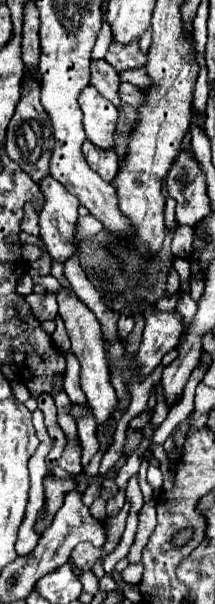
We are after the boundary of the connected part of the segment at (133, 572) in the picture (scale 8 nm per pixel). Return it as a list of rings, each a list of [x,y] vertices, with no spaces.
[[[141,562],[129,564],[127,568],[123,570],[123,580],[125,580],[127,584],[137,584],[142,578],[143,570]]]

